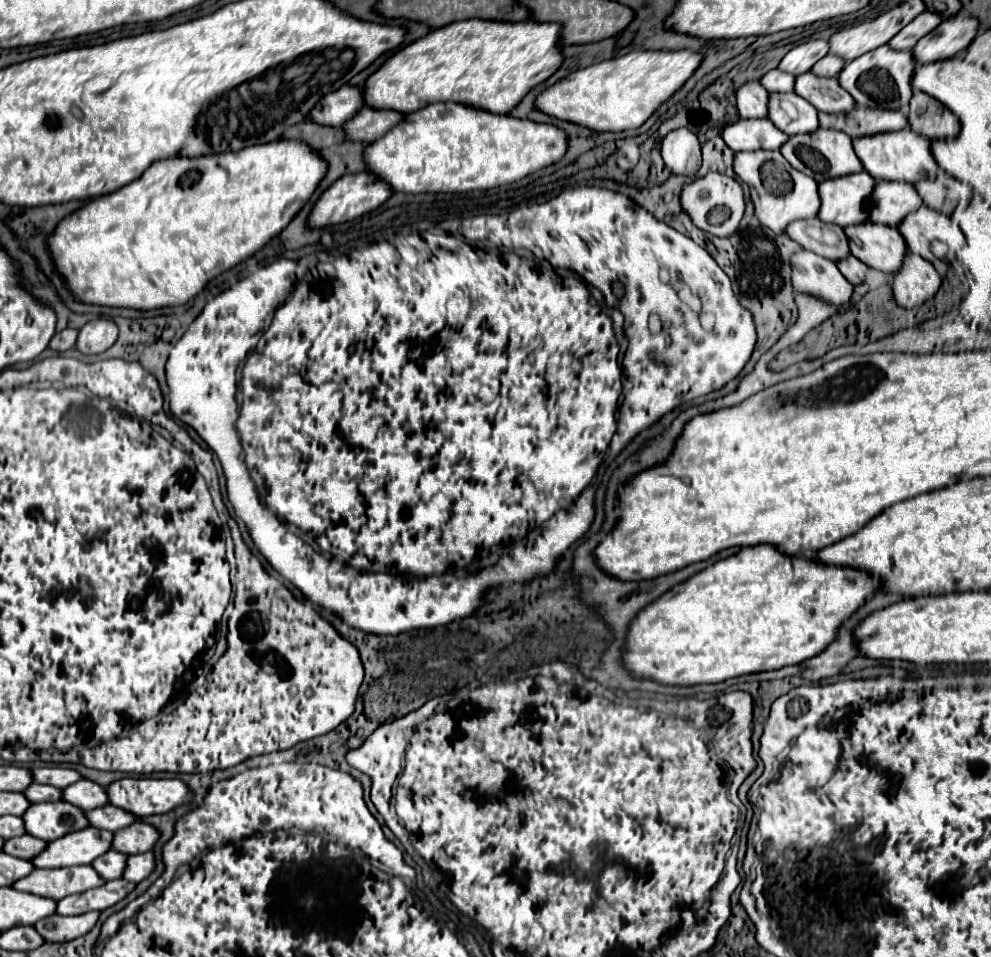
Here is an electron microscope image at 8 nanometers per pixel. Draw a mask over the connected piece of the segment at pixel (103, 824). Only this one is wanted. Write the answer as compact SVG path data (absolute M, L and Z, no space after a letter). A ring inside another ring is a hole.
M114 805L98 807L94 811L88 811L86 817L90 817L90 825L96 829L108 829L108 831L120 831L126 829L130 823L134 823L138 817L132 815L130 811L124 811Z

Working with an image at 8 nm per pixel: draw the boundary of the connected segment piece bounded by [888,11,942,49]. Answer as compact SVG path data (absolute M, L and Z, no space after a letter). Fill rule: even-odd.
M924 11L922 15L912 19L898 35L894 35L894 39L888 45L892 49L912 49L924 35L934 31L938 23L942 23L940 15L934 15L932 11Z

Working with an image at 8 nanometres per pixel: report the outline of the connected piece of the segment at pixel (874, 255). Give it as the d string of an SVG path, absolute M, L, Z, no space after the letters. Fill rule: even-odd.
M864 221L844 229L850 239L850 251L868 267L894 273L902 267L908 245L896 227Z

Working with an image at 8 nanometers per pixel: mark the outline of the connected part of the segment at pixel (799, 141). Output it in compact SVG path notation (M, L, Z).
M818 129L816 133L808 133L808 135L794 135L788 139L786 147L782 147L780 151L794 169L806 173L808 177L812 177L818 183L822 183L824 179L834 179L834 177L862 171L862 163L860 163L858 155L854 153L852 139L842 131Z

